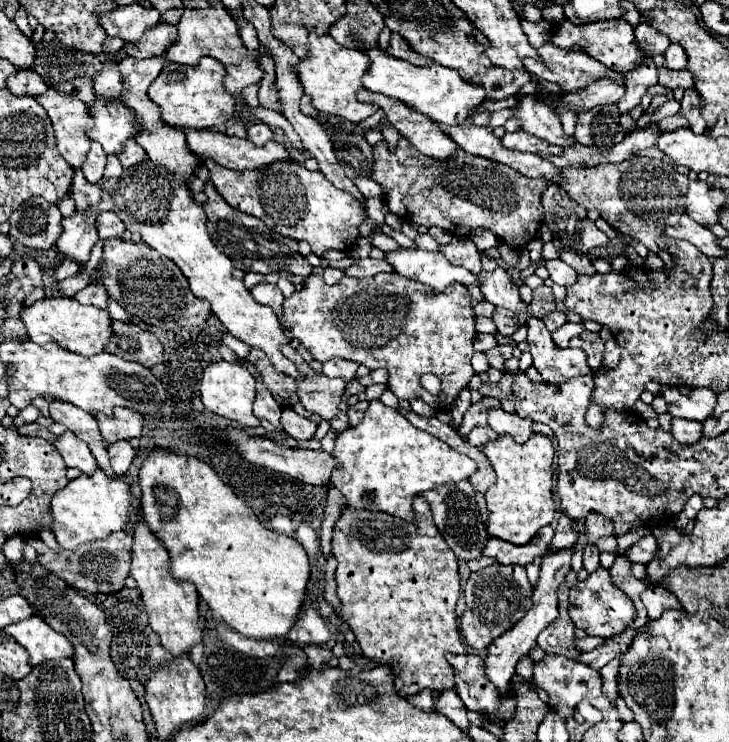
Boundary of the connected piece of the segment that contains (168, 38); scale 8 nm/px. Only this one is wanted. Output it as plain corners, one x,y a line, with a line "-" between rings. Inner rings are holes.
158,24
140,40
140,44
124,44
124,50
128,56
134,58
154,58
154,56
164,56
166,50
176,44
176,26
172,24

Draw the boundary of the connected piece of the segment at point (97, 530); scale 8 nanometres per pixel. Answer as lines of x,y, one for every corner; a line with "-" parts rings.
96,470
92,476
82,474
52,496
52,516
54,516
52,532
58,544
66,550
74,550
80,544
106,540
112,532
124,530
128,526
130,504
132,492
124,480
110,478
102,470

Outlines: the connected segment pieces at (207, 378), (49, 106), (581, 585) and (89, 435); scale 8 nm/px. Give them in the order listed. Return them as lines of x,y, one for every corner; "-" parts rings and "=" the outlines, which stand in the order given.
232,362
210,364
204,370
204,376
202,376
202,382
200,382
200,398
202,398
204,406
208,410
212,410
214,414
236,420
246,428
256,428
260,424
260,420
252,412
252,404
254,404
254,398
256,398
256,380
240,364
232,364
=
48,90
44,96
36,96
36,100
42,104
42,108
48,112
52,120
56,134
56,148
60,156
74,170
82,168
92,144
86,132
94,124
88,106
78,98
60,94
56,90
=
598,568
584,582
578,582
574,588
570,588
570,618
576,628
584,628
590,636
612,638
632,624
636,618
636,608
632,600
618,586
614,586
608,570
=
60,400
50,402
50,416
54,422
64,424
80,440
84,440
90,446
90,450
94,452
98,466
104,470
104,442
102,442
96,418
90,412
84,412
82,408
76,408

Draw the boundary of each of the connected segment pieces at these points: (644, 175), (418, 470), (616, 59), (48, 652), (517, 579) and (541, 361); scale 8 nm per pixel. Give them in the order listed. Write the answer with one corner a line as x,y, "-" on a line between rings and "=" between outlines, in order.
442,126
442,130
466,152
502,162
528,178
546,178
552,184
564,188
570,198
586,210
598,210
600,216
622,236
642,242
650,252
658,252
658,236
664,226
674,226
686,214
686,192
690,178
676,170
666,170
658,166
654,158
630,156
620,164
604,164
594,168
556,168
546,158
538,154
512,152
500,144
500,138
492,134
490,128
482,126
=
372,400
358,426
350,426
336,438
338,470
332,470
332,484
346,496
350,508
368,508
386,512
406,522
414,520
412,500
424,490
440,484
456,484
470,478
478,468
476,462
454,452
436,436
414,428
398,410
=
564,20
562,24
554,26
552,42
556,46
568,48
568,50
578,46
584,52
588,52
592,58
600,60
602,64
606,64
610,70
616,70
616,72
634,70
646,58
640,44
636,42
632,24
628,24
626,20
600,20
600,22
592,22
592,24
582,24
582,26
576,26
570,20
=
40,616
20,620
8,626
4,632
14,636
14,640
28,650
32,666
38,666
46,660
60,660
74,656
74,646
70,644
70,640
66,640
64,634
52,630
50,624
46,624
=
494,564
480,572
470,574
464,588
466,614
460,620
460,628
466,644
470,644
474,650
488,648
494,638
498,638
508,628
512,628
528,612
532,604
530,596
532,596
532,586
526,578
524,566
=
528,318
528,346
536,370
544,382
562,384
570,378
592,374
584,352
576,348
560,348
554,344
548,328
540,318

